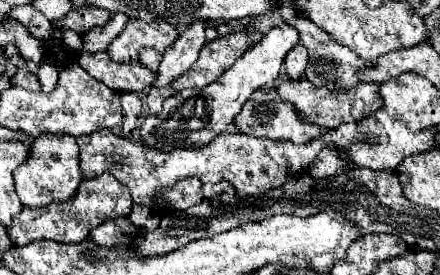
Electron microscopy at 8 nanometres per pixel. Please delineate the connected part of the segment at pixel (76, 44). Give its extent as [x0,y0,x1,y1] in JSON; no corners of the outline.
[61,29,83,51]

